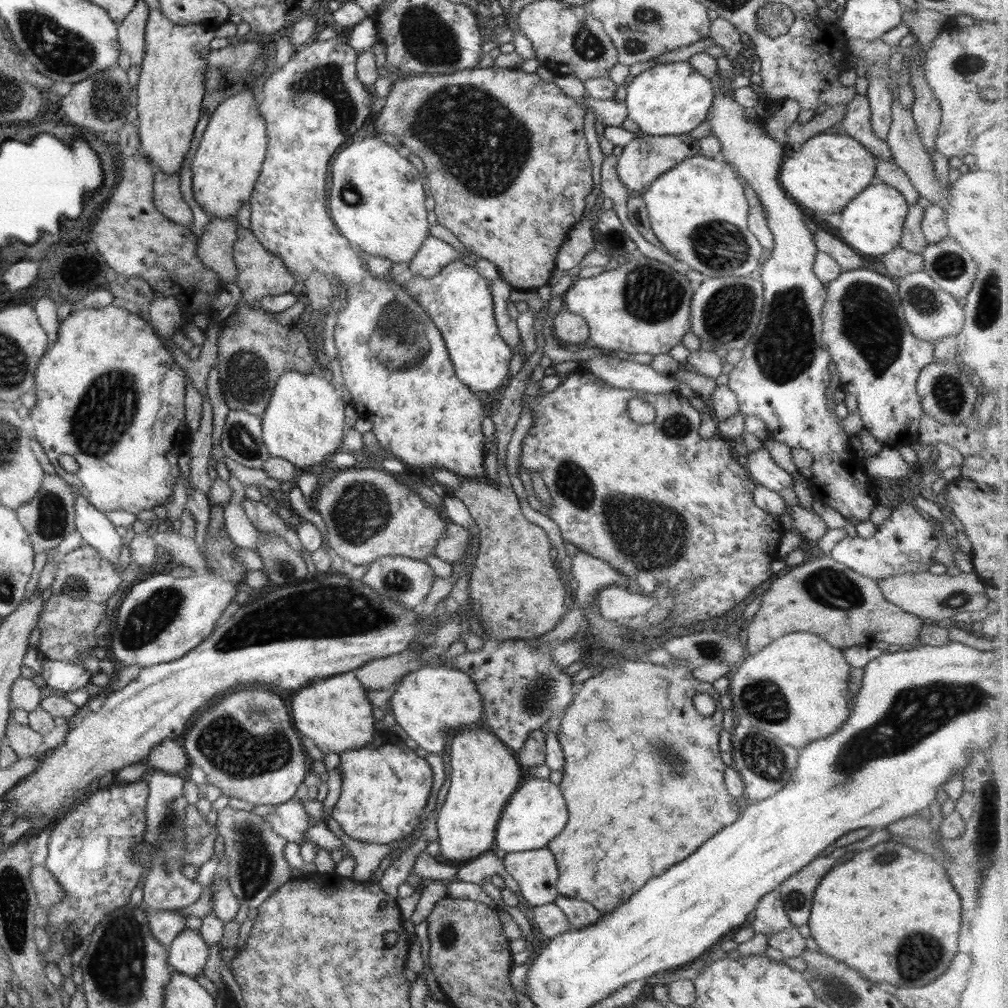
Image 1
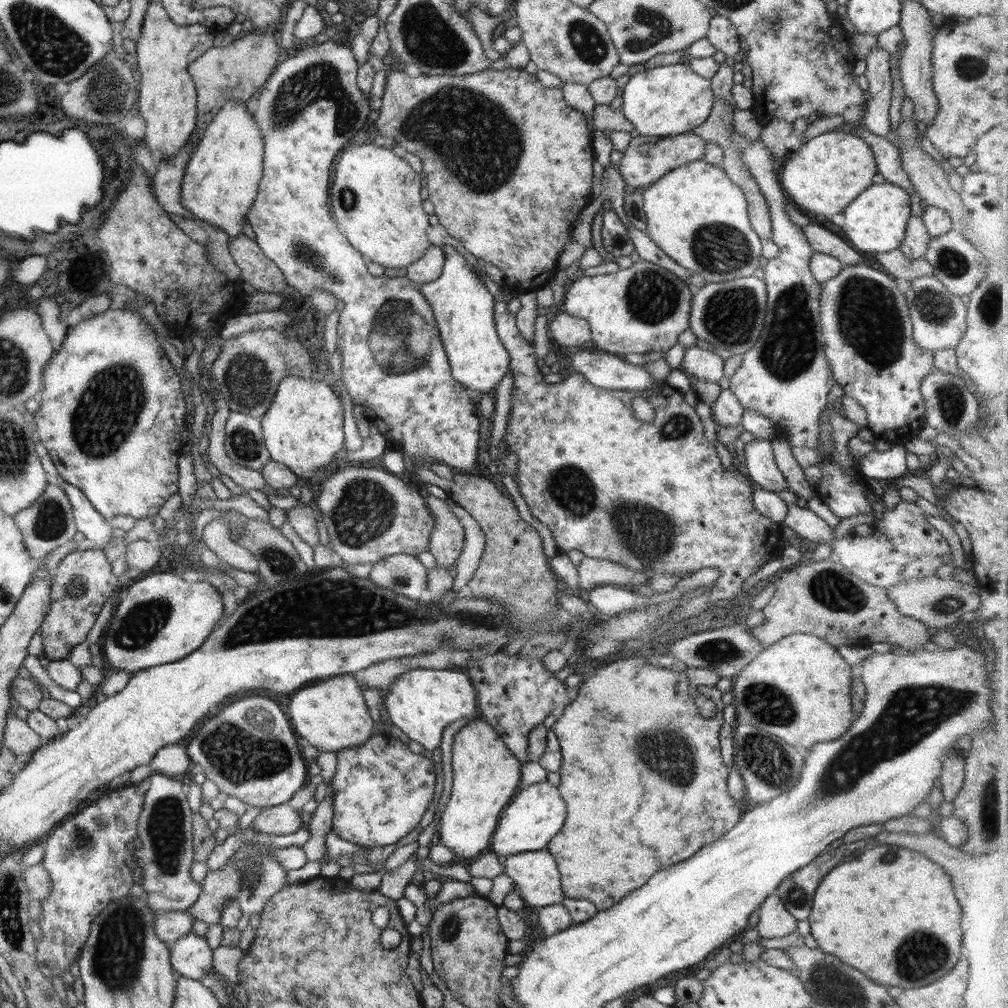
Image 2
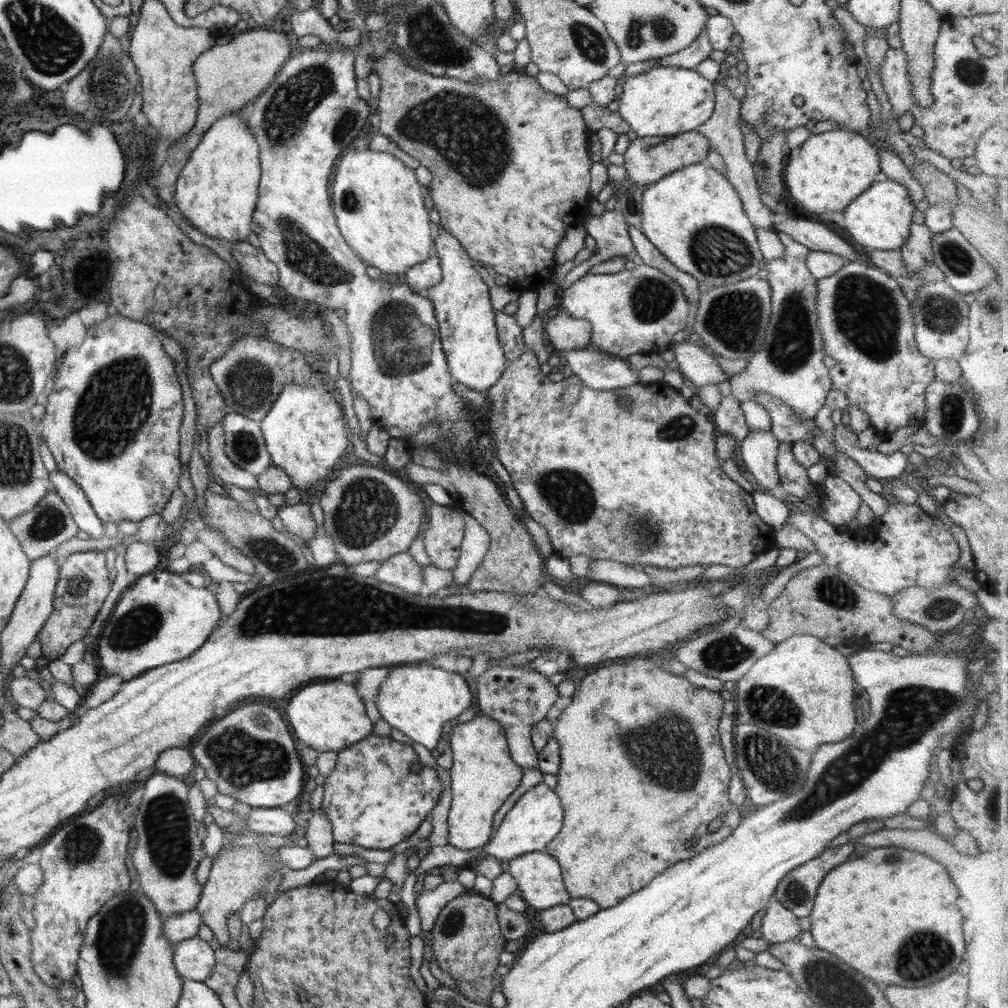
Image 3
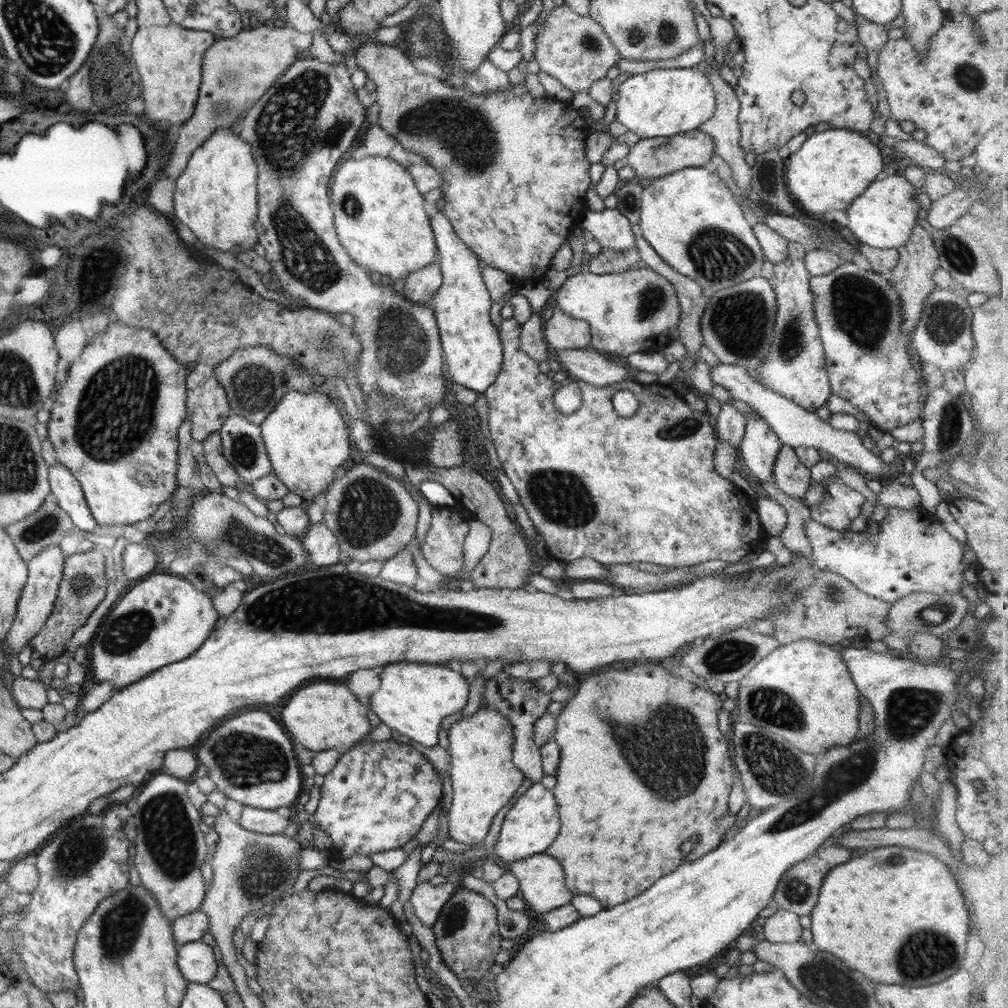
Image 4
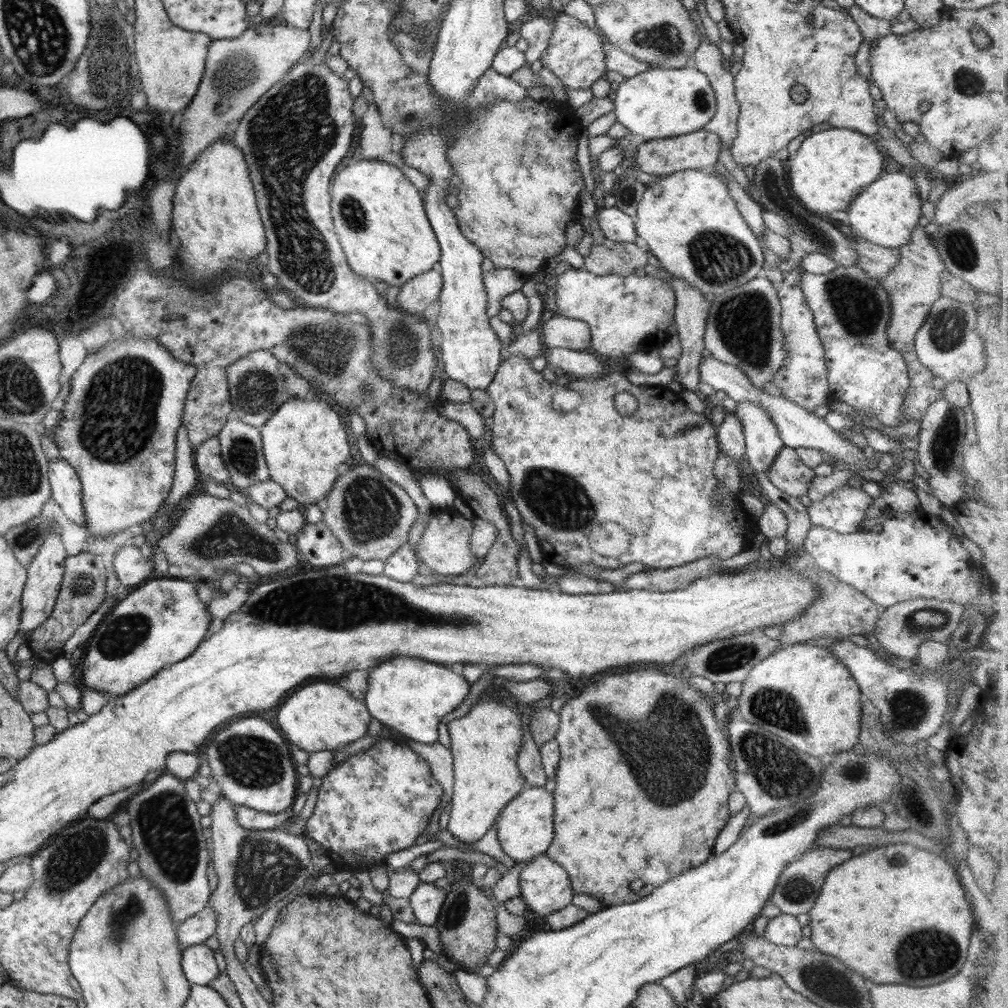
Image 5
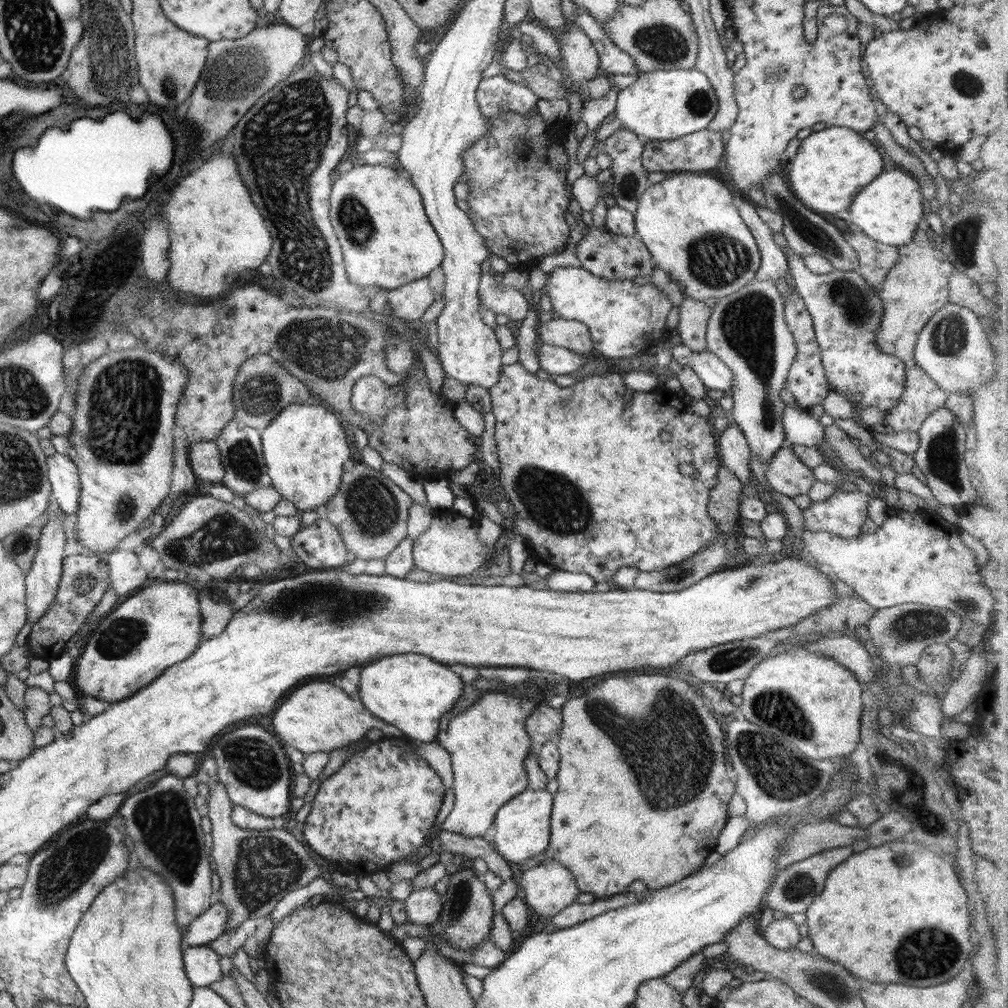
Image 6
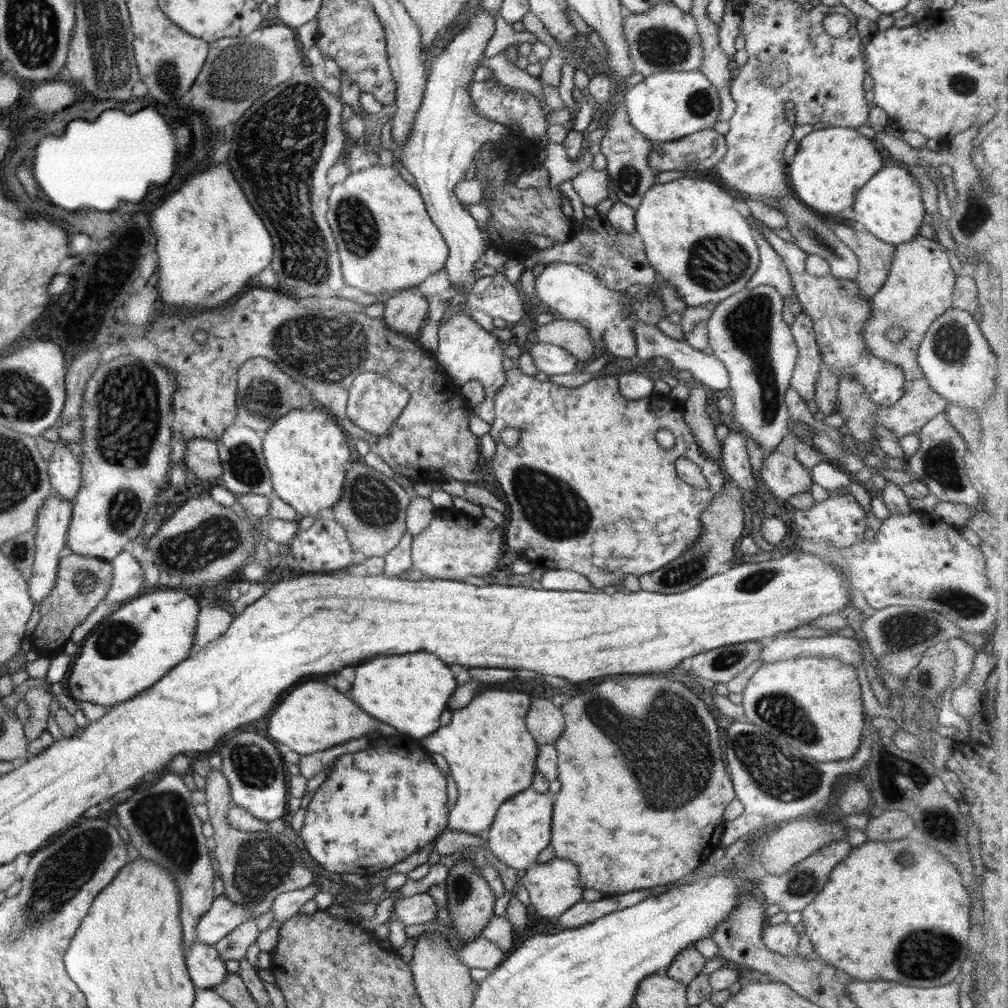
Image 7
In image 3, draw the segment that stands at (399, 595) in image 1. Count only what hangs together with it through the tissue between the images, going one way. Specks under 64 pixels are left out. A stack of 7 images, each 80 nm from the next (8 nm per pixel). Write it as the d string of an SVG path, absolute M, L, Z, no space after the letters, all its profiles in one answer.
M406 551L394 554L381 562L375 577L380 582L398 586L410 594L418 595L423 584L422 574L422 567Z

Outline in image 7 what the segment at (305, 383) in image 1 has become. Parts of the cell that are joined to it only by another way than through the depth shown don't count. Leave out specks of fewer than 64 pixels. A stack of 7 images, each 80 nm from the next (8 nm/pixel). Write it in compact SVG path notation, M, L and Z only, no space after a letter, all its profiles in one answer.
M319 406L313 410L314 412L296 408L277 418L263 438L263 456L271 474L275 494L292 506L300 516L317 517L322 508L333 508L340 500L347 471L344 464L350 460L352 454L346 443L344 430L332 416Z

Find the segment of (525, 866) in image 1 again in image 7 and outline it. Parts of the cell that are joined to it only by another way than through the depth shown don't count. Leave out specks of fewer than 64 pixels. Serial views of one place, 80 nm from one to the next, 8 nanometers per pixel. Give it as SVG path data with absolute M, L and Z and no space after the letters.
M554 857L544 863L531 864L521 878L524 888L528 890L531 905L538 915L544 918L560 917L573 904L581 900L583 887L579 879L580 873L577 866L568 859Z

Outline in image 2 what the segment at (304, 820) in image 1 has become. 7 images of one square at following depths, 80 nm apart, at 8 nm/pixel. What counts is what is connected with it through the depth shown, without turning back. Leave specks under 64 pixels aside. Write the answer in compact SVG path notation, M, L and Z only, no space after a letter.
M288 803L261 807L260 814L251 822L251 828L266 834L276 834L276 836L294 834L302 828L300 811L290 807Z

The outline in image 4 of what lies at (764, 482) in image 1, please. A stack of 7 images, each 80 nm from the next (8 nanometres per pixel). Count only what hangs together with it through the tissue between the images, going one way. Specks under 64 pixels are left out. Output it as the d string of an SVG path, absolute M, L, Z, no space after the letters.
M746 415L745 434L739 446L740 456L749 472L760 481L773 482L773 466L782 442L776 437L770 425L756 415Z

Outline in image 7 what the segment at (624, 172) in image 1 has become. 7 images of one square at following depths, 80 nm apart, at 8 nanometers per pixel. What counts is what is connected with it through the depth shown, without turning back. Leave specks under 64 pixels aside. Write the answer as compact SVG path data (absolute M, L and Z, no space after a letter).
M713 128L673 141L651 141L648 166L656 172L696 172L712 169L727 151L725 136Z

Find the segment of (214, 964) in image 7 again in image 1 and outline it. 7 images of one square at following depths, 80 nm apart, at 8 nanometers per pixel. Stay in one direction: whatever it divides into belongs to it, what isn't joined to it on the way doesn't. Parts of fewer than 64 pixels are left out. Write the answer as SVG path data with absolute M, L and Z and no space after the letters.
M186 928L178 933L167 953L170 968L195 978L203 974L209 948L199 931Z

